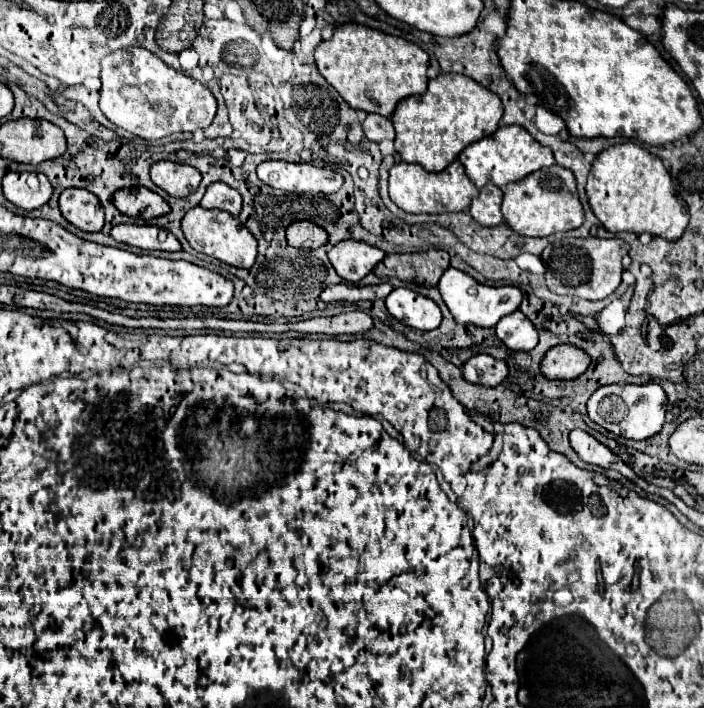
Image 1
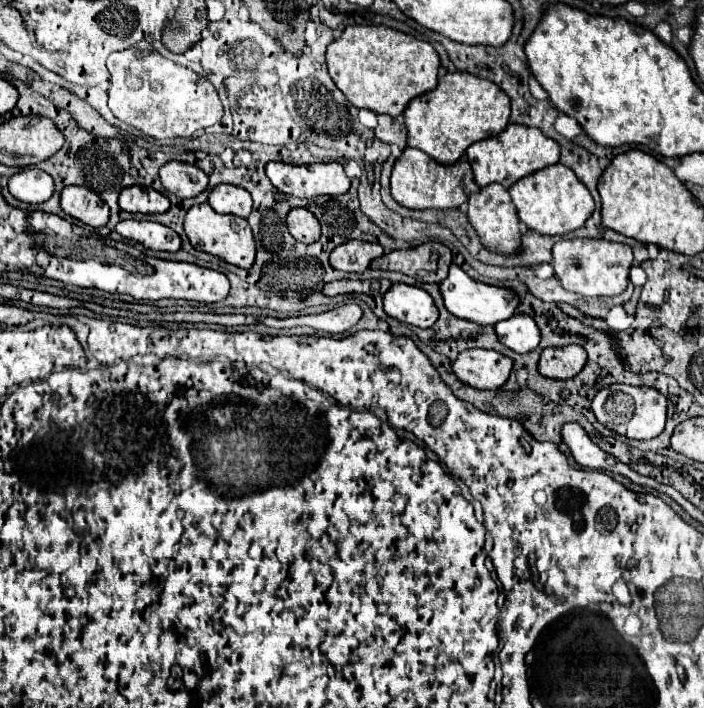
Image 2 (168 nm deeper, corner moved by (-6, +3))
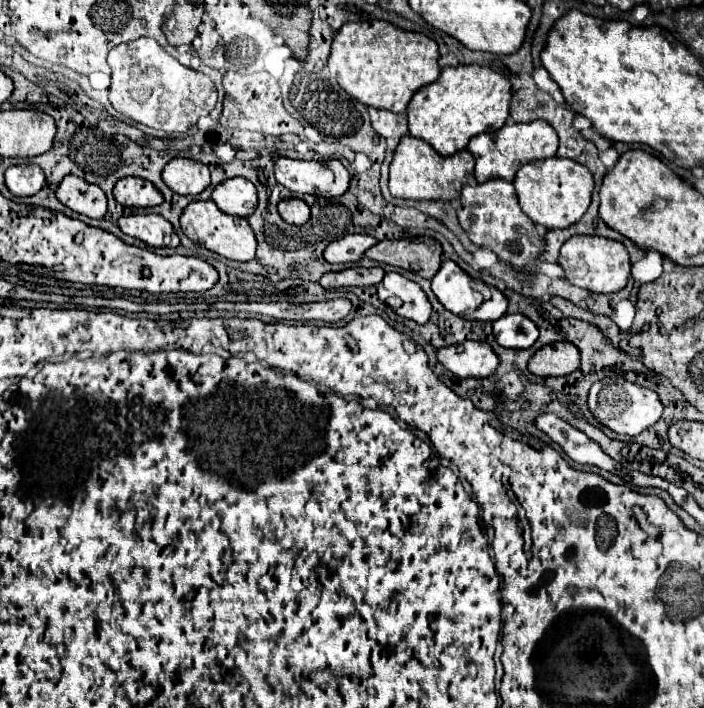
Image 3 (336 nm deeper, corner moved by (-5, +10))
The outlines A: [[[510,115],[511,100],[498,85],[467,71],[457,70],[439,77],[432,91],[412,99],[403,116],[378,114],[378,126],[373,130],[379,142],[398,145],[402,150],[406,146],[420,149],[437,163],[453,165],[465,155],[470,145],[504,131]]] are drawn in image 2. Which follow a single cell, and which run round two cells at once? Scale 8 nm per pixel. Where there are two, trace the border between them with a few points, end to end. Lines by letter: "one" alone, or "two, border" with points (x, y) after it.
A: two, border (403, 116), (403, 123), (407, 131), (407, 145)

